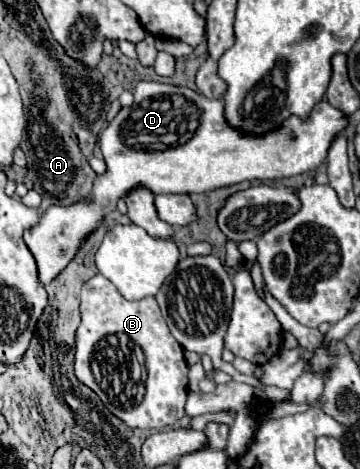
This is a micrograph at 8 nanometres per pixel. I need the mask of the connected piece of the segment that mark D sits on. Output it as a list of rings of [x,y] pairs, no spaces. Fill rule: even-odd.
[[[140,81],[134,91],[134,105],[120,109],[100,135],[100,149],[108,171],[96,177],[92,199],[68,207],[50,207],[40,223],[24,233],[24,243],[38,265],[40,283],[50,283],[68,265],[80,241],[98,227],[102,217],[116,209],[116,201],[130,189],[142,185],[156,195],[206,193],[242,181],[286,179],[308,173],[326,161],[328,147],[340,129],[340,111],[324,99],[304,119],[290,115],[282,125],[262,135],[244,133],[226,121],[222,101],[206,99],[188,87]],[[130,141],[136,141],[134,145],[164,145],[164,151],[136,149]]]

